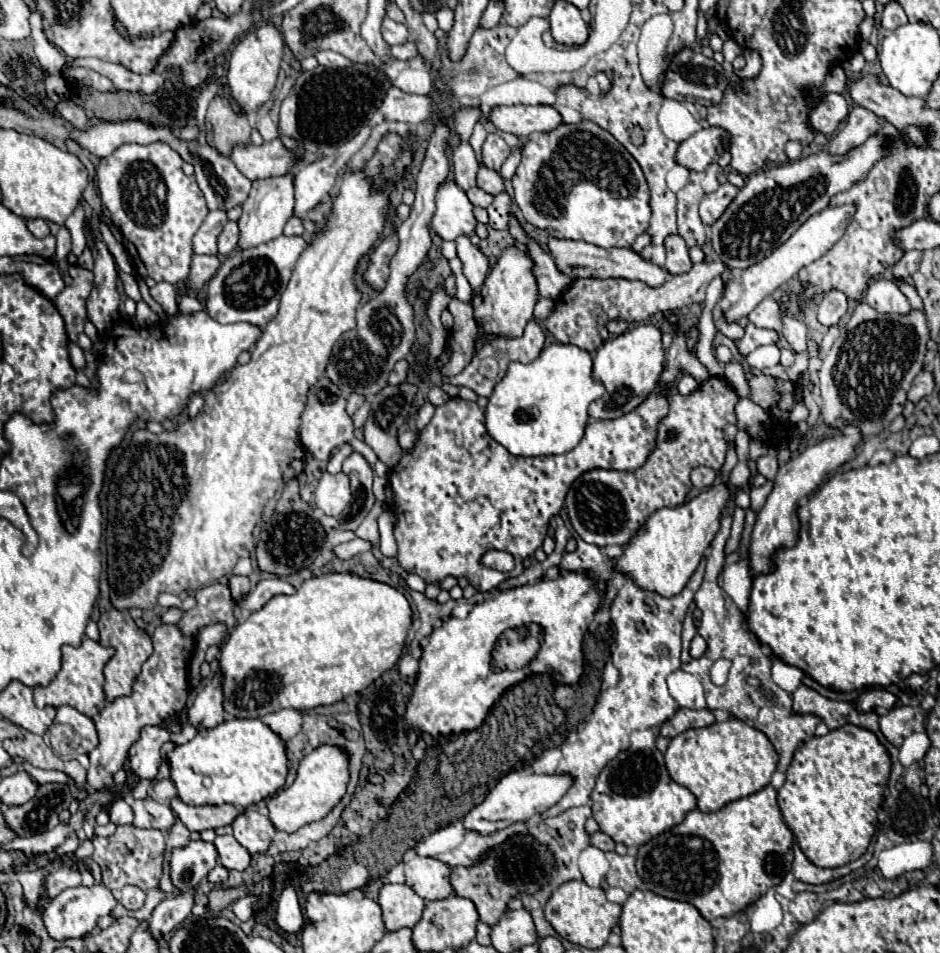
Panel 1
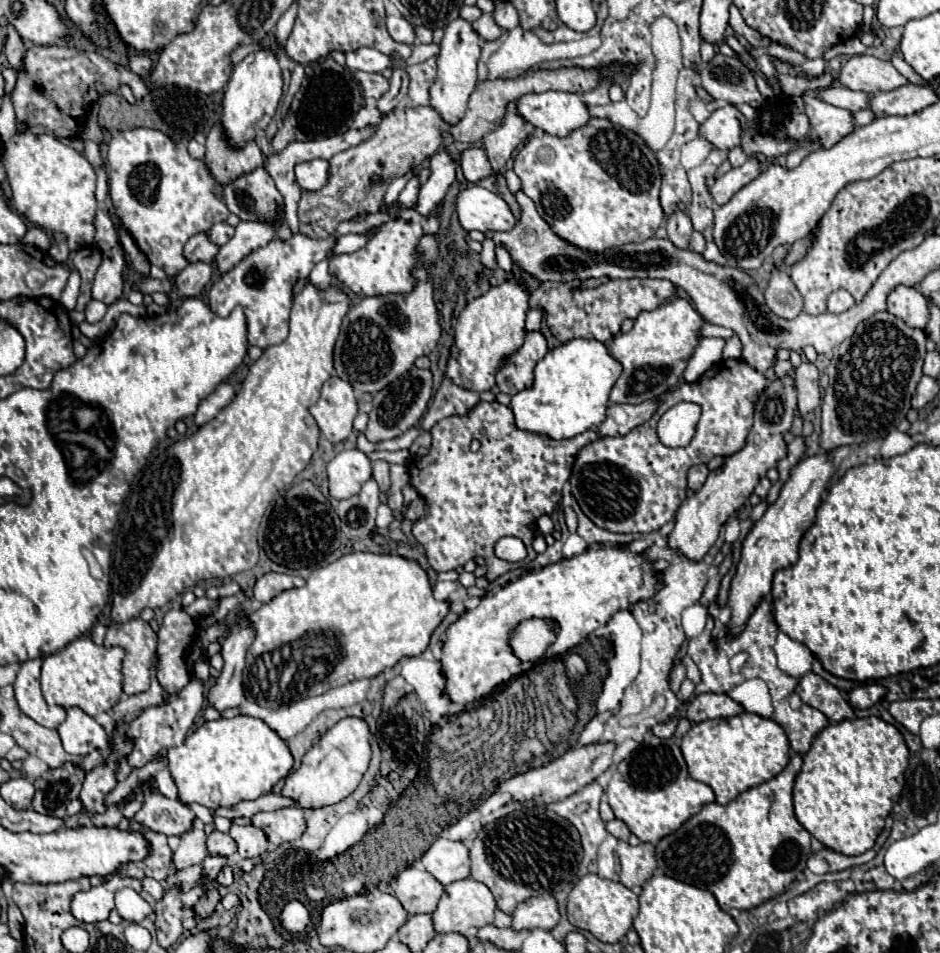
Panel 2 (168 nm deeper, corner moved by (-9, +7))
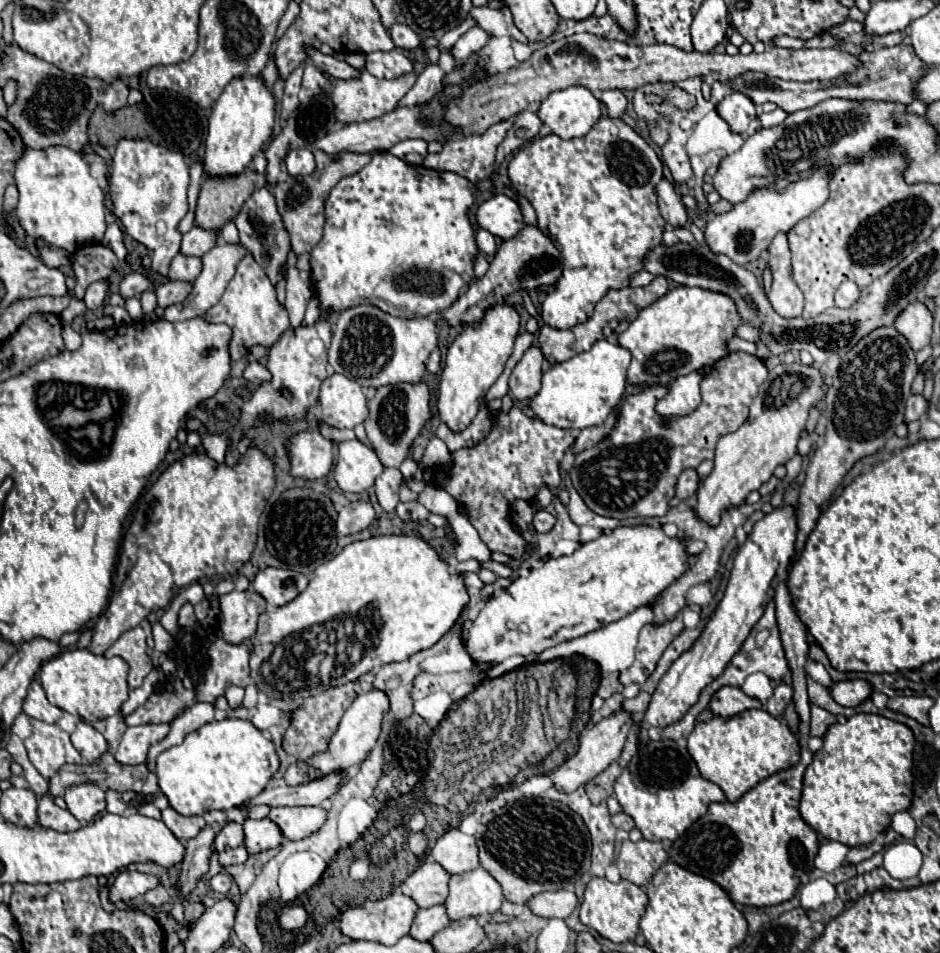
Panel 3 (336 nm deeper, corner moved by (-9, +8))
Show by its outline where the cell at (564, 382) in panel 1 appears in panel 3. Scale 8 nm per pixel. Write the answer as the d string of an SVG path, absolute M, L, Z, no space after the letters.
M599 340L589 352L581 352L561 364L551 364L549 370L543 372L543 388L529 400L531 412L541 422L567 430L583 430L603 424L623 396L629 360L631 354L625 348Z

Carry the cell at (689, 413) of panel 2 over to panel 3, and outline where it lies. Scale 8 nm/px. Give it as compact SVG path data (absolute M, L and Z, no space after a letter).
M691 372L683 378L677 378L673 386L669 388L671 392L657 402L657 414L663 420L671 420L673 416L687 416L701 404L701 394L699 394L699 382L703 374L701 372Z

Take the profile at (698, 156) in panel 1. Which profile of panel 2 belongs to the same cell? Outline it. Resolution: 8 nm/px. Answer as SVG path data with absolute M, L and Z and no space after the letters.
M725 105L711 113L711 117L701 125L701 135L711 141L717 149L733 149L741 143L741 121L739 109L735 105Z

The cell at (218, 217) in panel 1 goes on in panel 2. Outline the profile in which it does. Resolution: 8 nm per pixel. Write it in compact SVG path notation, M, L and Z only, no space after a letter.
M197 233L195 237L191 237L187 243L185 243L185 249L183 249L183 255L189 263L197 263L197 261L203 261L203 263L213 263L213 257L217 255L217 245L213 245L209 241L209 237L205 237L205 233Z

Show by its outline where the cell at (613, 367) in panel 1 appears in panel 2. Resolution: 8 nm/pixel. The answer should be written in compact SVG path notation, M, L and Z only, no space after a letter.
M675 297L653 311L641 311L633 329L629 333L617 333L609 343L611 355L623 365L623 373L611 391L611 401L635 405L677 387L693 349L701 341L699 331L703 325L705 319L683 297Z

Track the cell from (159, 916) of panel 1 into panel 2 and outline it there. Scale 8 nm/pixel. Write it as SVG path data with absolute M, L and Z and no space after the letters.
M209 855L205 861L203 861L203 869L205 869L205 879L203 879L203 883L207 883L207 881L215 881L215 877L217 877L217 873L223 869L227 865L227 859L225 857L221 857L221 855Z

